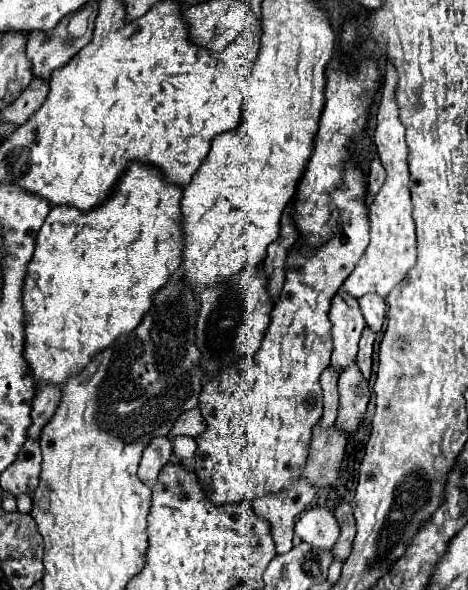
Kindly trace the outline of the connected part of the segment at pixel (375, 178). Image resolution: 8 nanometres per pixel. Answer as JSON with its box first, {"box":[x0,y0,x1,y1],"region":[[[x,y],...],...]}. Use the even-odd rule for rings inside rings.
{"box":[367,157,385,197],"region":[[[375,157],[373,161],[371,161],[371,167],[369,167],[369,185],[367,185],[367,189],[369,189],[369,197],[375,197],[377,193],[379,193],[379,189],[383,187],[383,183],[385,183],[385,169],[383,169],[383,165],[379,163],[379,159]]]}

